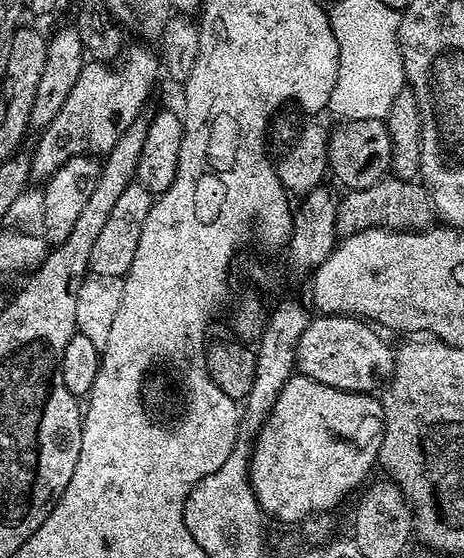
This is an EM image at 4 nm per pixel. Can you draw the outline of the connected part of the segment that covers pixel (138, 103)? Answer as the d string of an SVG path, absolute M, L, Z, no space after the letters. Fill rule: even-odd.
M134 46L129 50L130 47L117 64L87 61L68 100L64 100L64 108L60 108L60 116L56 116L56 120L52 120L52 124L41 131L39 138L42 139L38 147L32 150L31 179L50 178L65 162L81 154L104 156L112 144L120 140L124 128L128 128L132 120L142 113L154 90L154 81L158 78L160 58L146 46Z

